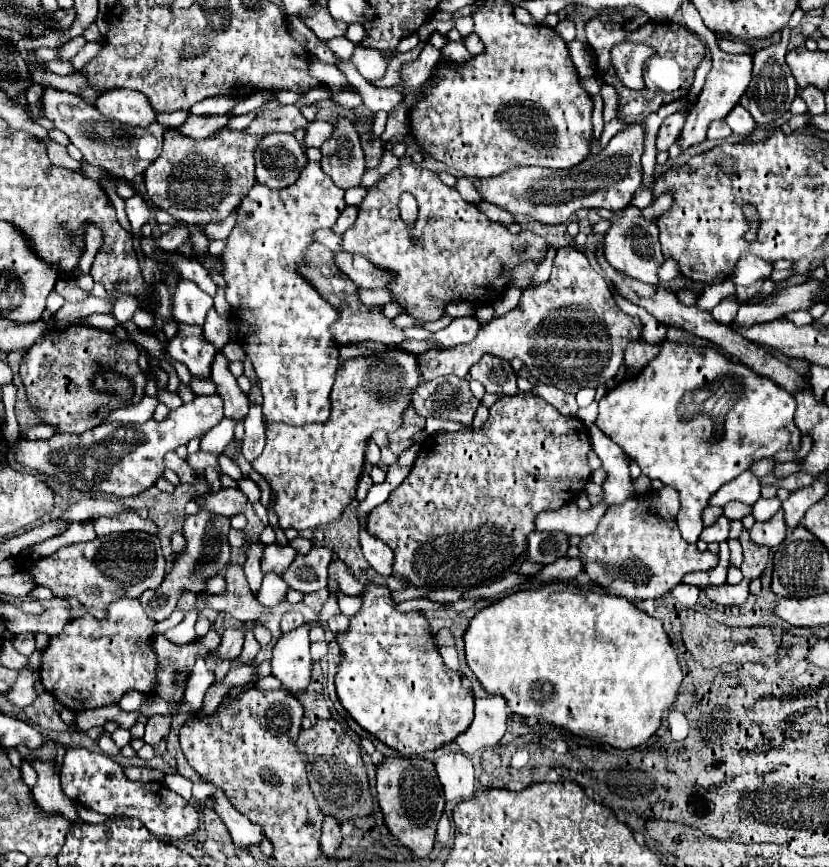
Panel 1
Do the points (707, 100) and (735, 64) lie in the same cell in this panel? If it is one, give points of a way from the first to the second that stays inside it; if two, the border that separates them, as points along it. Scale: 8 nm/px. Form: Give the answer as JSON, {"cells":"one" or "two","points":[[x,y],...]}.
{"cells":"one","points":[[724,82]]}

